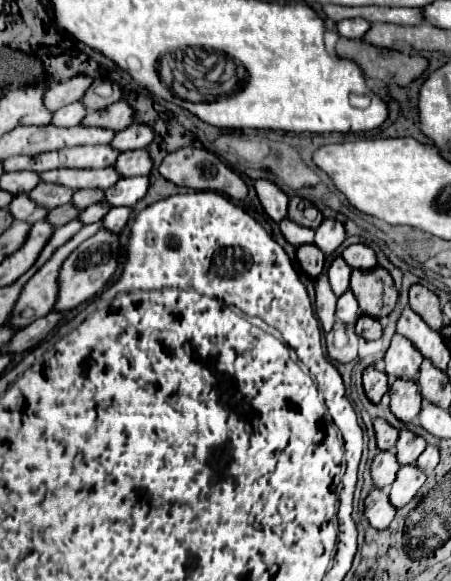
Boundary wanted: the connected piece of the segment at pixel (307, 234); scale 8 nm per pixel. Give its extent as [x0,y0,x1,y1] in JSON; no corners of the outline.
[279,217,313,247]

